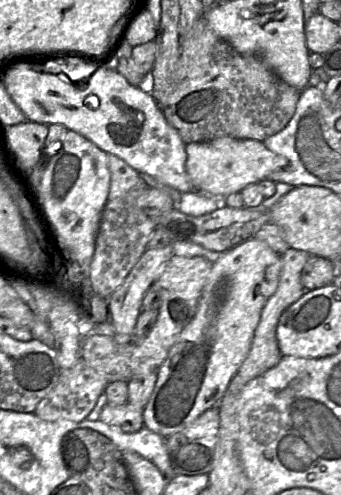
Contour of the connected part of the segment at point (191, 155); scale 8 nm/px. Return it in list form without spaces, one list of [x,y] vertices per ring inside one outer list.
[[[222,136],[211,141],[186,145],[185,169],[198,192],[212,196],[226,196],[240,192],[246,186],[267,179],[272,172],[288,164],[285,157],[266,148],[262,141]]]

